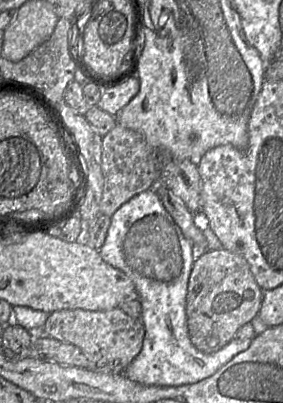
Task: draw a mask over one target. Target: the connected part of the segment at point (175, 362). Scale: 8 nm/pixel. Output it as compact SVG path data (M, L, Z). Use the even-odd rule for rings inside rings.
M155 189L134 196L111 216L107 237L99 253L105 262L131 278L142 306L143 346L122 372L129 380L146 386L195 384L215 374L234 356L250 347L252 339L235 338L219 351L206 354L192 344L186 304L197 252L165 209Z

